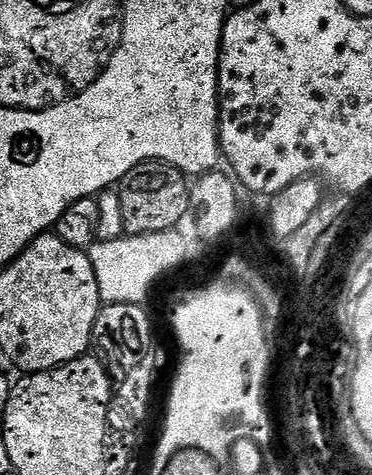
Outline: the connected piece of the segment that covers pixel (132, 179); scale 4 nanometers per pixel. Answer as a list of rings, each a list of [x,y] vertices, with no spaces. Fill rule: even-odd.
[[[146,160],[133,166],[129,174],[120,180],[117,191],[121,198],[121,214],[125,218],[125,233],[128,236],[161,234],[180,227],[179,223],[192,211],[192,185],[180,168],[160,160]]]

